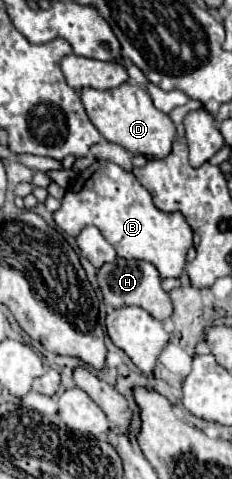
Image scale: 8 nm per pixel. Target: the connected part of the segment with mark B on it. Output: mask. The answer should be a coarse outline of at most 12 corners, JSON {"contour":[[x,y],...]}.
{"contour":[[94,161],[56,225],[94,225],[118,257],[180,277],[192,247],[182,213],[158,211],[136,177]]}

